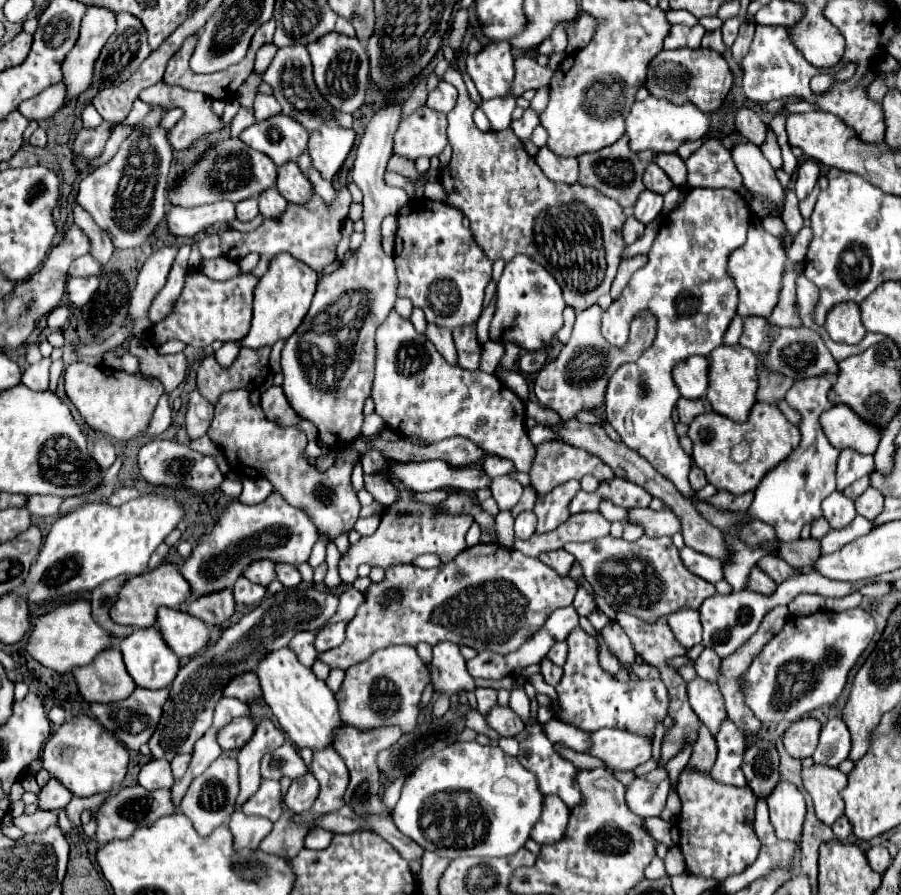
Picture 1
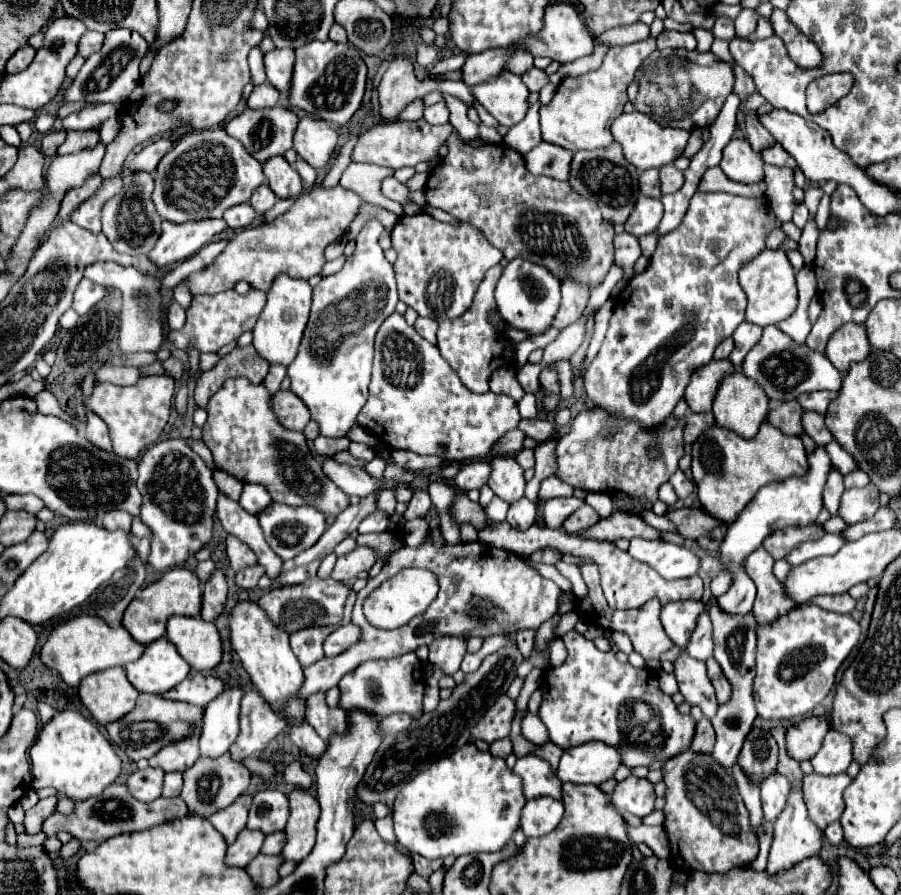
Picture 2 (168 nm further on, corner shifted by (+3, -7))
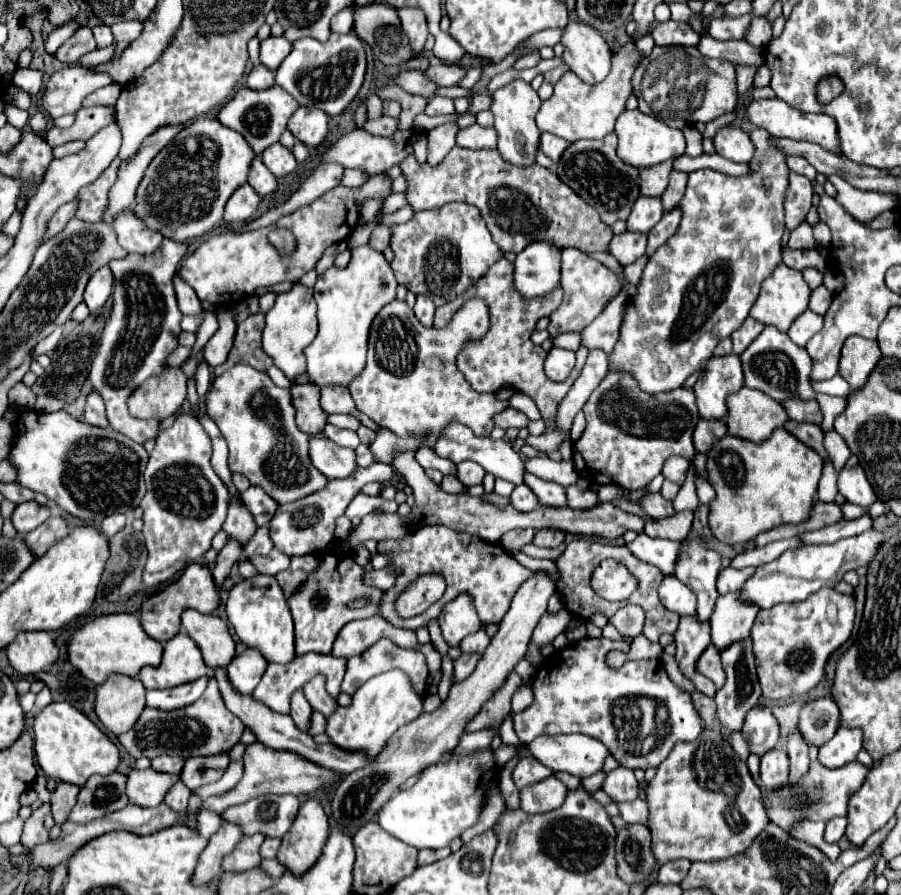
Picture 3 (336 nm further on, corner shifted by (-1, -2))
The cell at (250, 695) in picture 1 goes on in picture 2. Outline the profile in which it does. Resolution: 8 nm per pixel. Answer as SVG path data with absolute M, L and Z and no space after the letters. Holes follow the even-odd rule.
M199 671L189 673L189 677L179 683L175 689L165 693L163 697L175 699L175 701L185 701L197 707L207 707L213 697L219 697L225 691L225 681L215 677L215 675L205 675Z

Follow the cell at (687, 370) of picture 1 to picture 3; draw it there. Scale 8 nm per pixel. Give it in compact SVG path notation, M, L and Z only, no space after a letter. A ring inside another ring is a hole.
M735 354L723 358L709 358L695 384L697 406L705 420L727 418L727 396L743 386L741 360Z

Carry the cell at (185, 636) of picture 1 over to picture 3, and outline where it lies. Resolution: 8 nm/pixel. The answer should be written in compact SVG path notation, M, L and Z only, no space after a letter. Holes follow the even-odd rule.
M187 610L183 616L183 630L197 640L203 660L211 668L225 668L235 656L235 640L227 624L217 614L201 614Z

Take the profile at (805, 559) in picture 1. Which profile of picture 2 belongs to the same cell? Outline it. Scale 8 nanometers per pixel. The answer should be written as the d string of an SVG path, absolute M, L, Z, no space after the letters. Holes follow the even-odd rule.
M807 525L807 527L801 527L801 529L787 527L783 531L769 535L763 543L763 549L767 549L767 553L773 555L773 559L785 559L793 551L793 547L797 547L805 541L821 539L823 535L825 535L825 531L819 525Z

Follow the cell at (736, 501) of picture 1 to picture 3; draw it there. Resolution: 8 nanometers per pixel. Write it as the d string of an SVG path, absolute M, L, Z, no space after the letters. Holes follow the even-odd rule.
M647 492L641 500L639 500L639 506L647 512L647 516L651 518L663 518L663 516L671 516L675 514L673 510L673 504L669 500L665 500L659 492Z

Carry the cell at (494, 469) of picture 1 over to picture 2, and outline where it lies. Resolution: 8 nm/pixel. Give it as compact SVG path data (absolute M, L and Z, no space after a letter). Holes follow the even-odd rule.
M471 461L465 463L457 477L455 477L455 485L461 491L471 491L471 489L481 489L487 481L489 481L489 461Z

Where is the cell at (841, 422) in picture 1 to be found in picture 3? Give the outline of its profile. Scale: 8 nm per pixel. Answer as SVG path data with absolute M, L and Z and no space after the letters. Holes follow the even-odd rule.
M783 400L781 404L787 410L789 418L795 422L813 422L813 424L823 422L823 414L817 400Z

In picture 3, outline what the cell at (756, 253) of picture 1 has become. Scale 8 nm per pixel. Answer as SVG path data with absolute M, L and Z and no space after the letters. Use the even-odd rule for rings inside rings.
M779 264L773 270L773 274L763 282L759 298L751 308L751 316L765 326L775 326L781 332L787 332L789 326L795 322L795 318L799 318L807 310L809 296L811 296L811 288L807 286L803 274L785 264Z

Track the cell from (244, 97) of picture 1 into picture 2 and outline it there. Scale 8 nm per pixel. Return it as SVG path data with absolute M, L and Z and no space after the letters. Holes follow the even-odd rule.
M255 47L253 53L249 53L249 67L251 67L251 83L253 83L253 87L257 87L257 85L267 81L265 65L263 65L263 55L261 55L259 47Z

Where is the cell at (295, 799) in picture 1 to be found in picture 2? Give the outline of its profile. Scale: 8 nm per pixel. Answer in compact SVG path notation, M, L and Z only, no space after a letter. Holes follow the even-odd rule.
M293 789L289 793L289 821L287 845L281 851L285 860L301 861L311 853L316 843L316 823L319 819L319 803L309 791Z

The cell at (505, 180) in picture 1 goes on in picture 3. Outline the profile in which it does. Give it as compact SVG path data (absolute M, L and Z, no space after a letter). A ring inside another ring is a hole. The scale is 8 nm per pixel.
M455 146L441 164L419 164L415 156L407 156L399 164L407 180L407 204L417 210L429 210L447 202L465 200L481 210L487 228L505 252L519 254L529 242L551 240L557 248L577 248L581 252L607 252L613 232L601 222L597 210L581 200L569 186L565 186L553 170L543 166L513 166L503 162L497 150L469 150Z

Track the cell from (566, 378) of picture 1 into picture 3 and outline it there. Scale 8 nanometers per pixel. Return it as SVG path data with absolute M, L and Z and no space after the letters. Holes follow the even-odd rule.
M553 346L545 360L545 374L547 374L547 378L561 382L569 376L573 366L575 366L575 352Z

